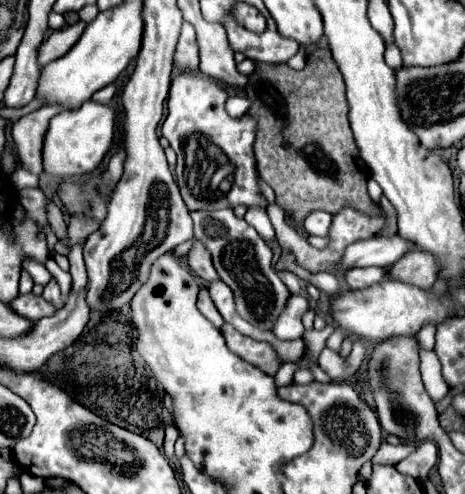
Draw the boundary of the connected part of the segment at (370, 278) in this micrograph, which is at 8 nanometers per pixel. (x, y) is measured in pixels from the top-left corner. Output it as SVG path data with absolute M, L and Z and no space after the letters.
M351 268L343 280L351 290L357 290L373 286L383 278L385 278L385 268Z

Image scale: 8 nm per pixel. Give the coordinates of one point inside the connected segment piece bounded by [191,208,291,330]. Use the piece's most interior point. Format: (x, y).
(243, 260)

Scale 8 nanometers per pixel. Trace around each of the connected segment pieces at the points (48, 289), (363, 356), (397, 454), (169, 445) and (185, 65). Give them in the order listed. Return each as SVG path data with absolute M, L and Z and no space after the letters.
M51 278L51 280L49 280L49 284L45 286L45 290L43 290L43 298L45 298L47 302L53 302L53 306L61 308L63 298L59 296L59 284L57 284L57 280L55 280L55 278Z
M355 340L352 350L347 358L325 348L318 358L320 368L333 378L333 380L345 380L347 376L353 376L367 359L368 352L363 340Z
M383 442L379 452L373 456L373 464L391 464L391 466L395 466L403 458L407 458L413 450L415 450L415 446L407 446L407 444L393 446L389 442Z
M167 424L165 428L165 456L173 458L173 444L179 438L179 430L173 424Z
M183 22L179 42L173 56L173 66L179 72L199 72L199 46L195 38L195 28L189 22Z

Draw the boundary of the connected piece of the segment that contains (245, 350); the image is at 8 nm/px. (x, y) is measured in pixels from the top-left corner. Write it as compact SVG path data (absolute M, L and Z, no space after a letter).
M223 324L221 332L227 340L227 346L237 356L241 356L245 362L249 362L249 364L253 364L253 366L257 366L257 368L261 368L263 372L269 372L269 374L275 374L279 370L281 362L277 360L275 350L267 342L257 342L257 340L251 340L247 336L241 336L229 324Z

